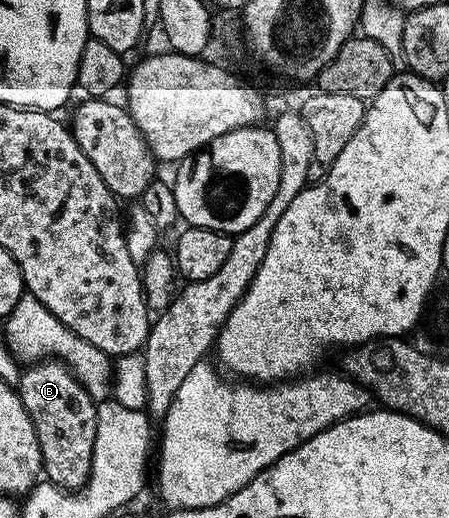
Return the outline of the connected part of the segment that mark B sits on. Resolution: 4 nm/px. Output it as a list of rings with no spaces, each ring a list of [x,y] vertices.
[[[57,358],[30,364],[17,382],[19,399],[25,405],[41,445],[43,475],[67,492],[78,492],[90,477],[94,437],[97,434],[97,407],[74,370]]]

